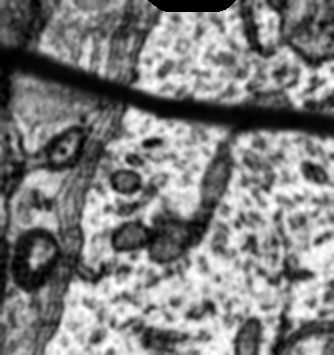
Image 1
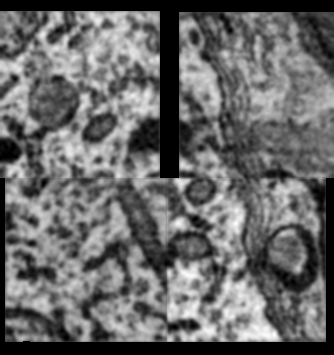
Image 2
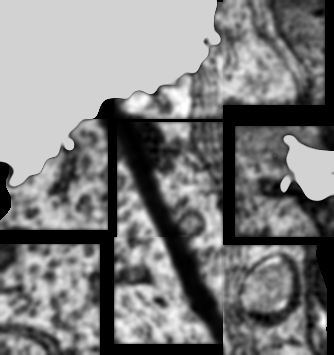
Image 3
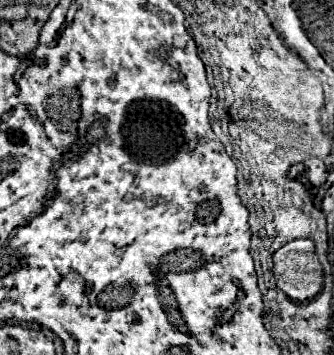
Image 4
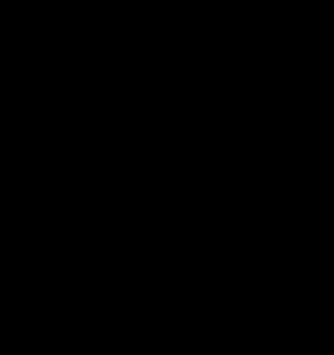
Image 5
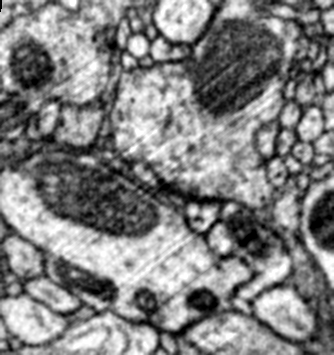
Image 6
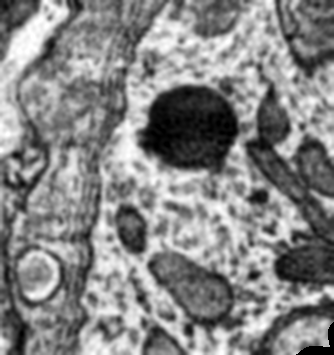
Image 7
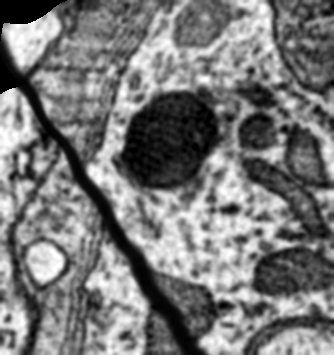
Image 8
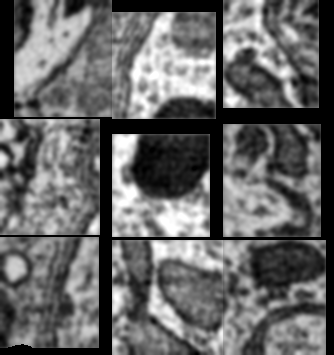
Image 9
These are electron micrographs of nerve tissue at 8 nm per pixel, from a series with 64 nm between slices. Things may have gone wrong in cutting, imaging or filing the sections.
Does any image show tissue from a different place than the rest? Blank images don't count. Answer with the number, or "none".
6

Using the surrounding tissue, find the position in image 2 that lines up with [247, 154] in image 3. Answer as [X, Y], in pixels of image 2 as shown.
[268, 150]

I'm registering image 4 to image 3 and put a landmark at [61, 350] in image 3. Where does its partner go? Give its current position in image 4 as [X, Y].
[63, 351]

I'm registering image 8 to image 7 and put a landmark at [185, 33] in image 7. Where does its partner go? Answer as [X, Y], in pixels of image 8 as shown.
[171, 40]

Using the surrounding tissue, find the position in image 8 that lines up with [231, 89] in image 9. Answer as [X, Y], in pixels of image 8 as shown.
[239, 101]

